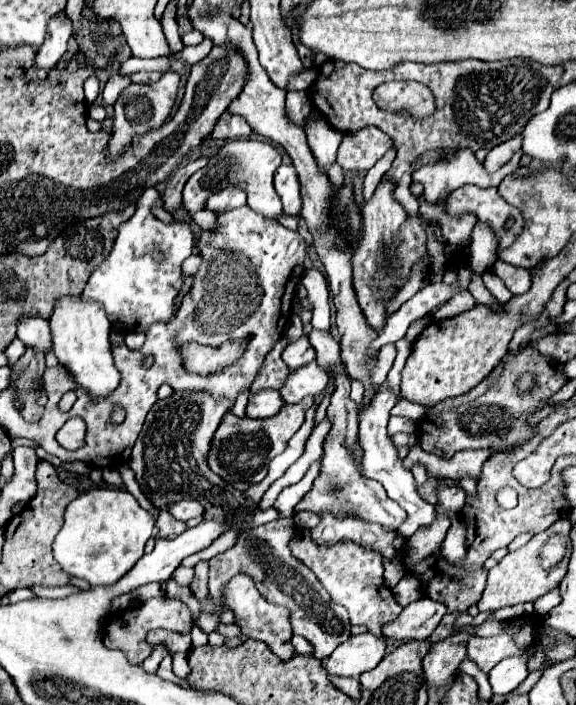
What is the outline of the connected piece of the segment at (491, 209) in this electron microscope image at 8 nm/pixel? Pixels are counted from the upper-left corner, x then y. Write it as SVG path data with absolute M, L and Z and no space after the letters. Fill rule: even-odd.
M463 186L461 190L455 190L447 198L449 212L453 216L459 216L463 212L475 212L479 220L489 222L497 236L501 238L501 246L511 246L513 238L517 236L517 230L521 230L521 212L505 202L497 188L479 188L479 186ZM513 220L513 226L507 228L505 222Z

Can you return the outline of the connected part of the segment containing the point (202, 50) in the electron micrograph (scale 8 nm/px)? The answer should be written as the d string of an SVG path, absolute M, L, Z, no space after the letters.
M205 38L201 44L197 44L197 46L187 46L187 48L183 48L183 52L179 54L179 56L173 56L173 60L177 60L177 62L189 62L189 64L195 64L195 62L199 62L199 60L203 60L209 52L211 52L211 48L213 48L213 42L209 40L209 38Z

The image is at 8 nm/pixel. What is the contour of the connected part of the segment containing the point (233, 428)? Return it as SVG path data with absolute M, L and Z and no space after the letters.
M313 396L303 398L297 404L285 404L275 416L253 420L253 418L239 418L235 414L225 414L221 420L221 426L213 434L211 450L207 454L209 468L221 476L227 484L233 482L247 482L247 484L259 484L267 476L269 462L281 454L287 448L289 438L299 430L299 426L305 420L307 408L313 404Z

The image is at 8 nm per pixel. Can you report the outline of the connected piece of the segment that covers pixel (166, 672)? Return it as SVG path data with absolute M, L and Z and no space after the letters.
M169 653L161 662L156 674L165 679L170 680L184 688L189 688L190 684L183 679L177 678L172 671L172 654Z

